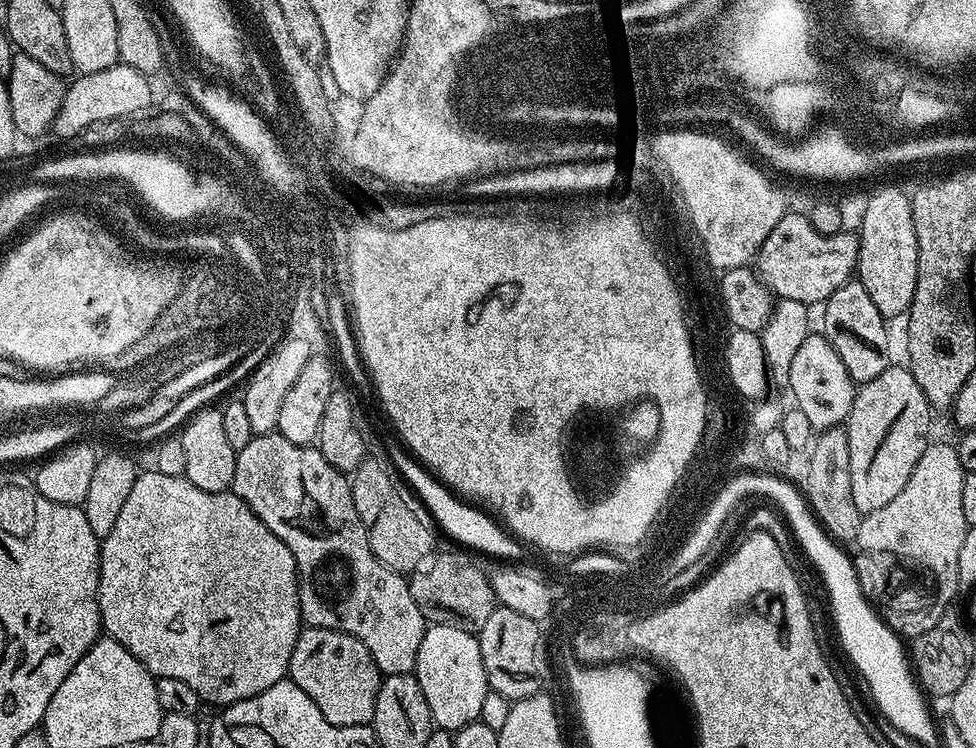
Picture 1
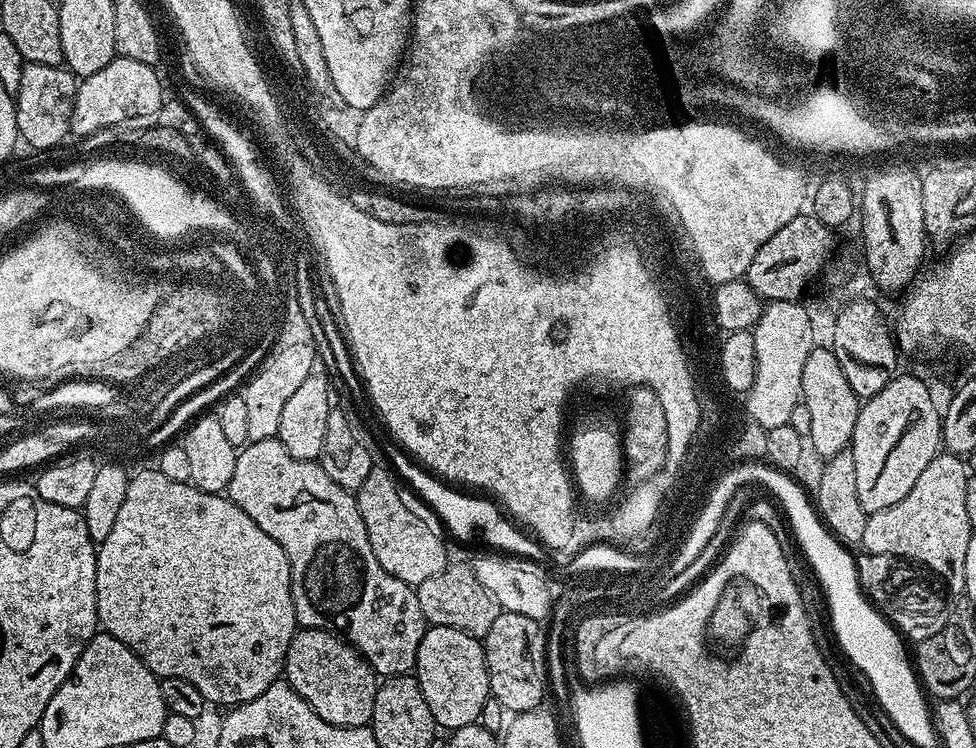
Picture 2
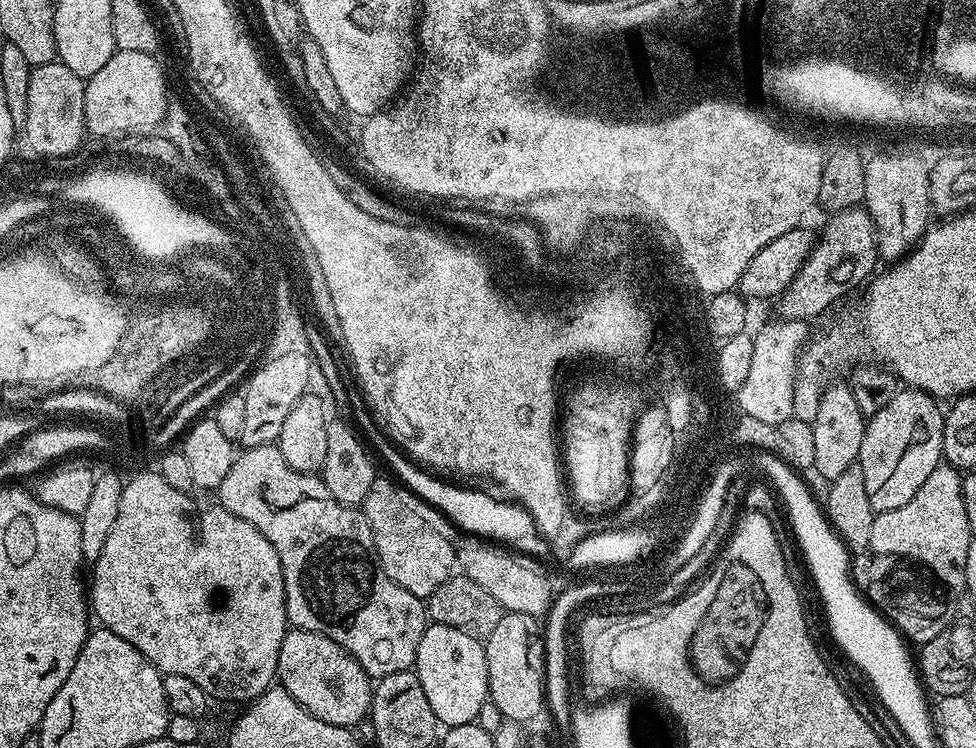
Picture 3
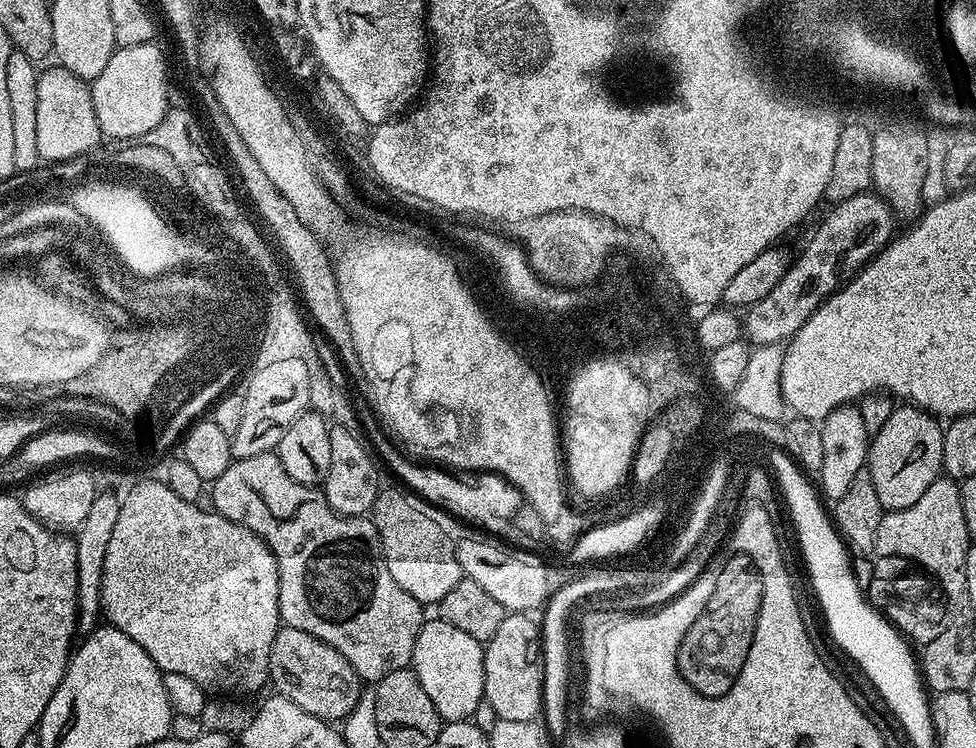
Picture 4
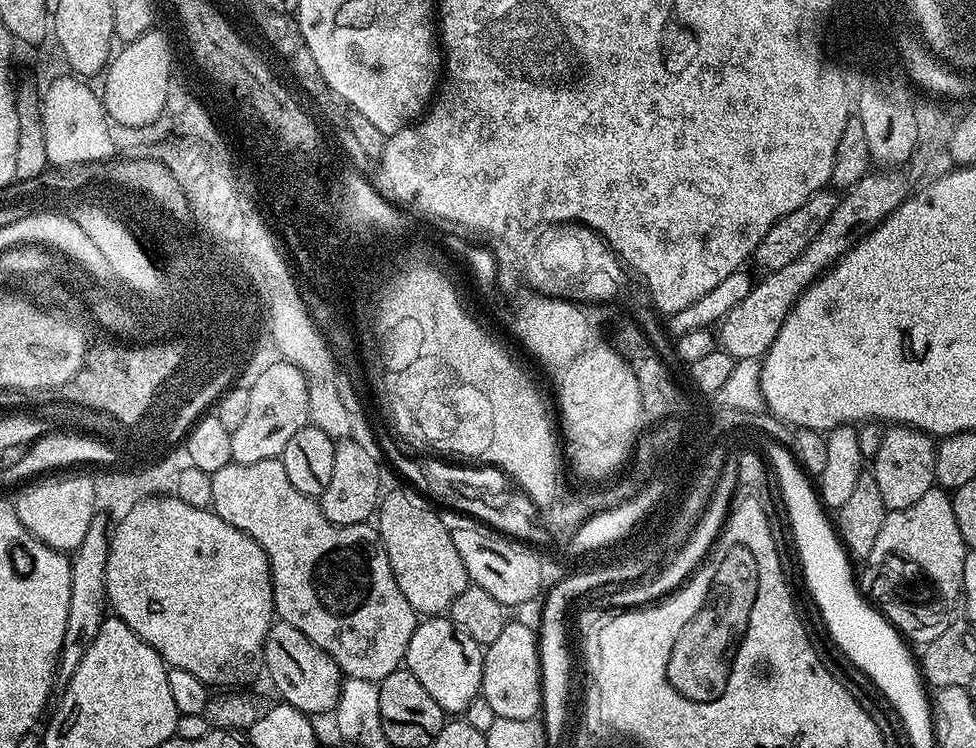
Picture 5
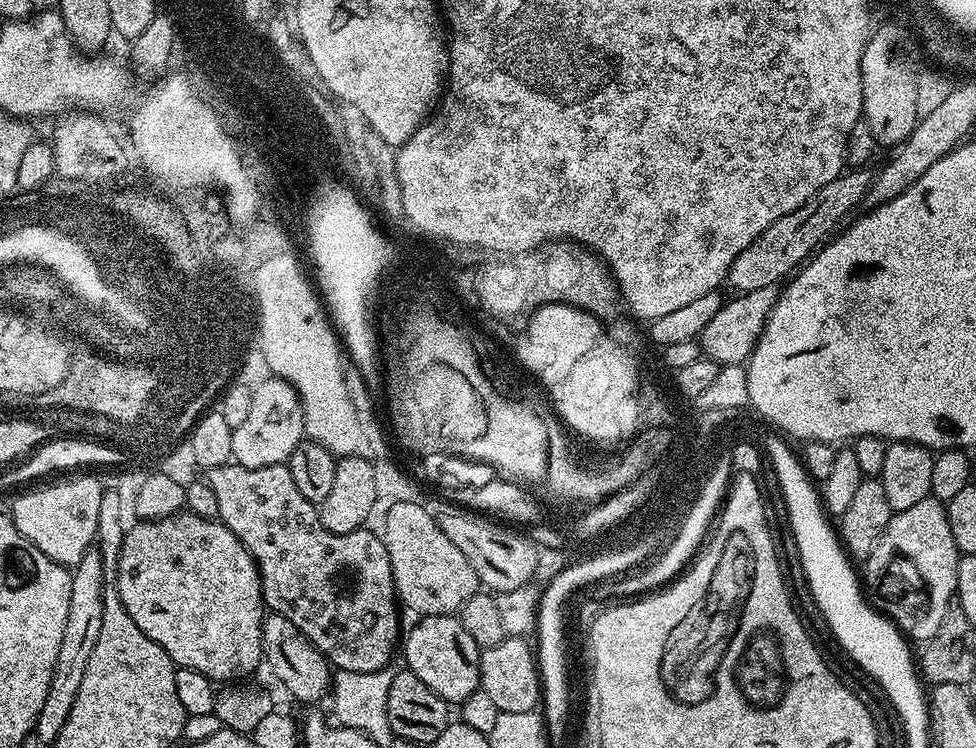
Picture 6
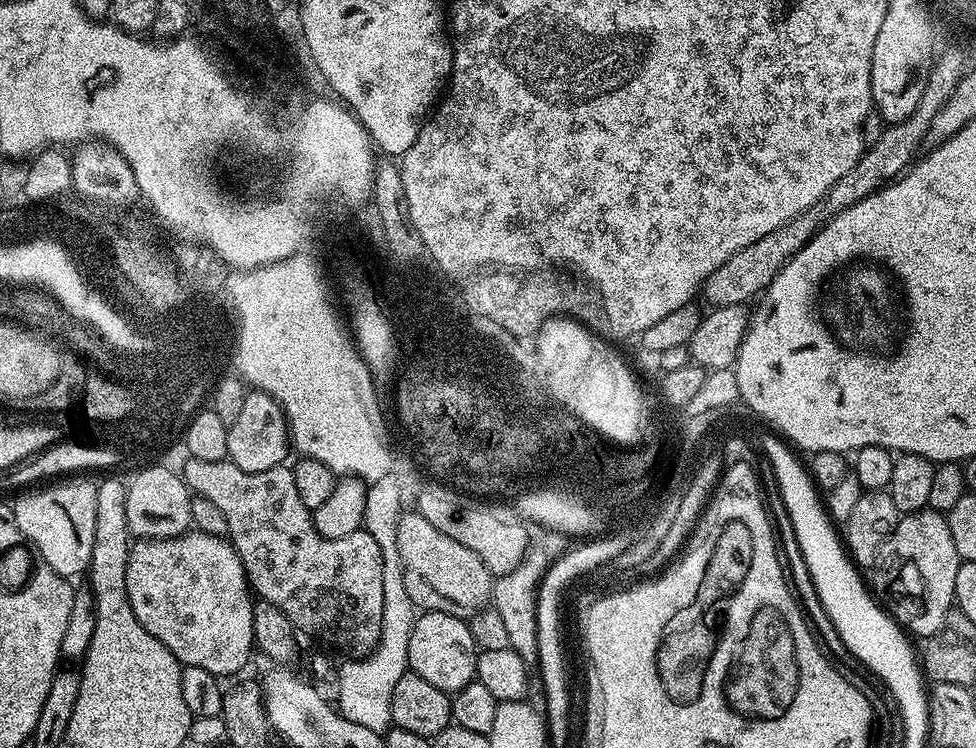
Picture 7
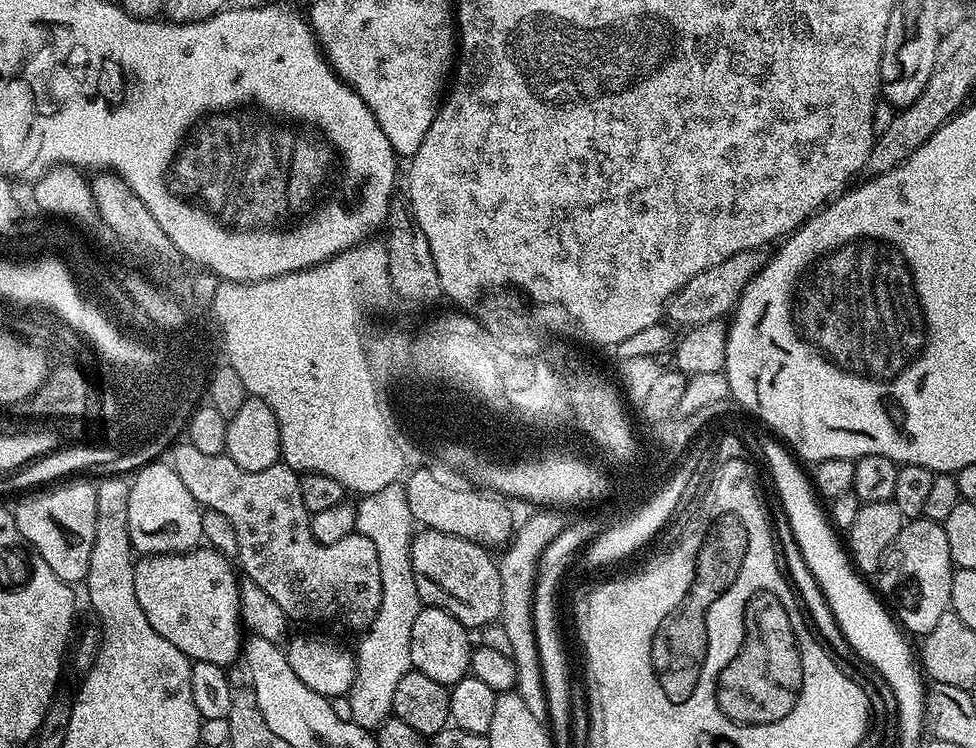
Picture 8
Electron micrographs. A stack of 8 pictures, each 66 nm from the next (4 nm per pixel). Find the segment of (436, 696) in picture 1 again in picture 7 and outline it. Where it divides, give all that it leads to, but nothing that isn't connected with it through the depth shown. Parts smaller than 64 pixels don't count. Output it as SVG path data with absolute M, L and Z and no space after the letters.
M421 611L410 630L408 666L438 690L455 694L476 679L478 647L467 619L445 612Z

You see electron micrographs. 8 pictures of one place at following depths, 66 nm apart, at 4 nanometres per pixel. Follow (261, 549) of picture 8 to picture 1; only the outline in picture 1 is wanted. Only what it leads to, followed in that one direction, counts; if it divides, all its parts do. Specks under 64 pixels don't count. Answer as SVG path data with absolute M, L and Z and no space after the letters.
M274 431L268 432L264 436L253 435L252 440L246 442L246 446L242 446L242 450L236 453L234 482L231 491L235 492L238 498L242 498L242 502L246 502L246 506L250 506L250 510L254 510L254 514L258 514L258 518L262 518L262 522L266 522L266 526L270 526L270 530L274 530L274 534L278 534L278 538L282 538L282 542L286 542L286 546L290 546L290 554L294 554L294 562L296 563L296 576L300 580L300 615L307 627L329 628L358 638L358 642L362 642L362 646L366 646L366 650L370 650L378 670L384 676L415 673L418 662L418 646L422 646L426 621L417 603L414 602L414 598L411 597L409 581L401 573L386 567L376 557L374 550L370 550L370 542L366 538L366 526L362 526L362 518L358 518L358 510L354 510L352 486L345 473L330 466L330 462L326 462L326 458L322 458L319 448L307 444L295 444L282 438L280 432Z

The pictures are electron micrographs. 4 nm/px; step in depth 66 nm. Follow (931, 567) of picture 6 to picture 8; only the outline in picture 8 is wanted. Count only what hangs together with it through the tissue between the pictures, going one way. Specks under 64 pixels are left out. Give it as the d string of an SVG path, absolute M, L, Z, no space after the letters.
M912 518L905 523L903 530L898 534L898 538L894 538L892 545L888 547L888 551L884 553L884 562L880 566L879 576L886 582L887 588L892 588L892 584L898 583L898 578L904 576L916 576L916 580L920 580L920 605L917 612L908 612L908 629L909 633L916 635L916 638L922 638L930 630L934 630L934 626L938 626L938 618L942 618L942 614L949 611L950 608L950 582L954 565L950 558L950 542L946 542L946 530L943 523L935 520L925 520L923 518Z

